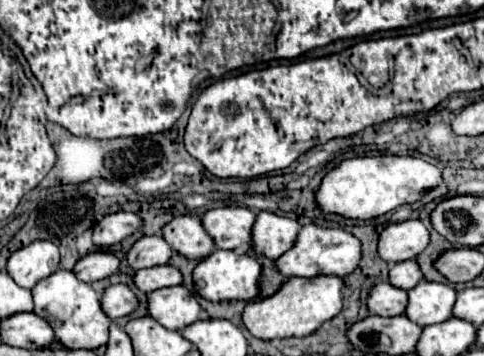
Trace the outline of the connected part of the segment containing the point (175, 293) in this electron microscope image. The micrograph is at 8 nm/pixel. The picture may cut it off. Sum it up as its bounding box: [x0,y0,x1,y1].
[149,285,203,331]

